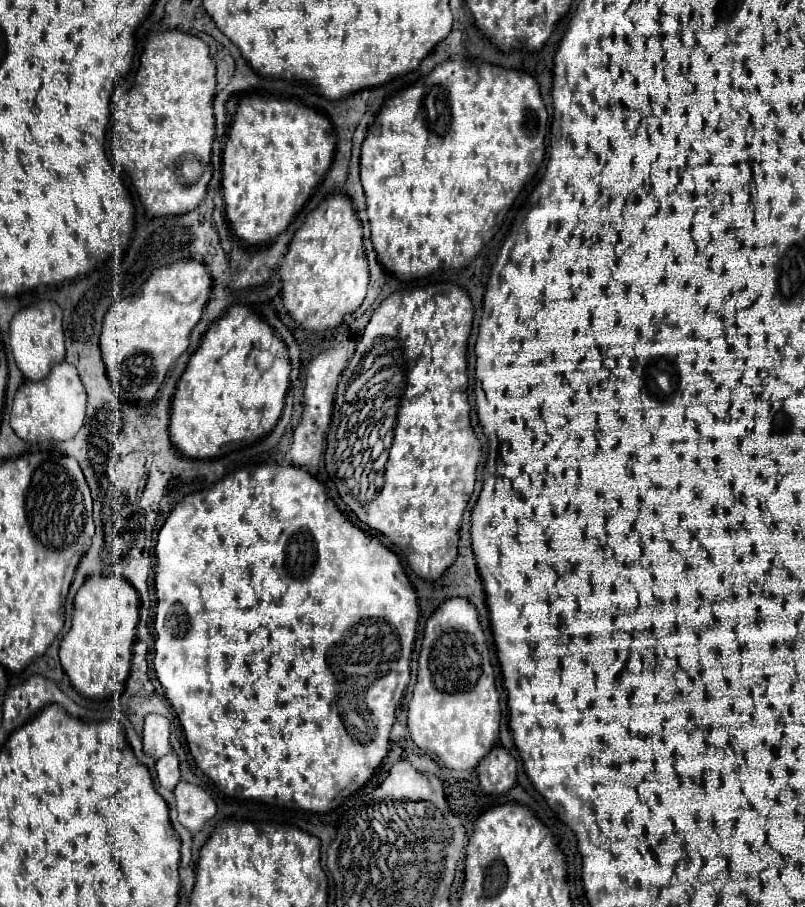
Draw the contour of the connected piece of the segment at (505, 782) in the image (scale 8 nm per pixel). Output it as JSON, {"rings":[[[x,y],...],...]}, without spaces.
{"rings":[[[496,745],[478,765],[480,787],[488,795],[504,795],[516,785],[516,761],[500,745]]]}

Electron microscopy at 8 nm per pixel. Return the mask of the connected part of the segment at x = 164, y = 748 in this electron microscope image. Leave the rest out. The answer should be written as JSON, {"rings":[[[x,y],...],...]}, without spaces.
{"rings":[[[146,715],[142,739],[144,739],[144,753],[146,755],[150,755],[154,759],[168,755],[168,751],[172,751],[168,719],[162,715]]]}

